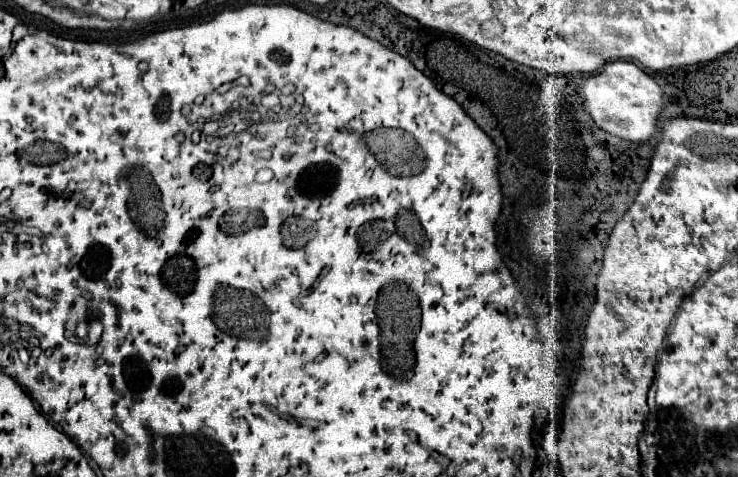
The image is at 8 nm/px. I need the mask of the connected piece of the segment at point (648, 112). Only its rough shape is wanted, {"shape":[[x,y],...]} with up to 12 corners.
{"shape":[[631,61],[605,63],[581,91],[593,121],[647,141],[663,91]]}

